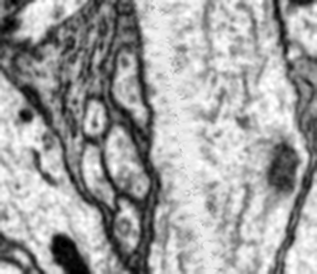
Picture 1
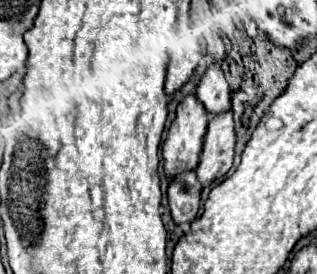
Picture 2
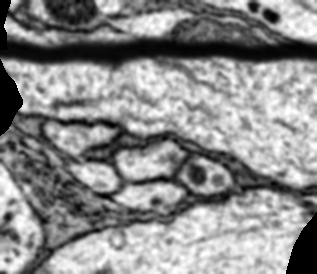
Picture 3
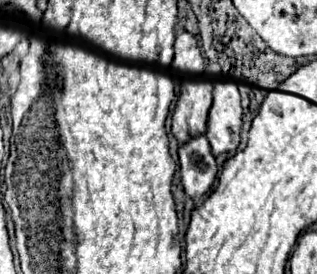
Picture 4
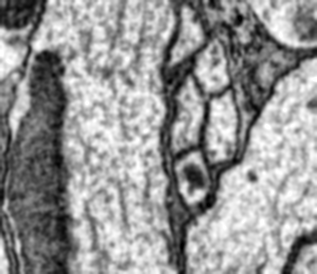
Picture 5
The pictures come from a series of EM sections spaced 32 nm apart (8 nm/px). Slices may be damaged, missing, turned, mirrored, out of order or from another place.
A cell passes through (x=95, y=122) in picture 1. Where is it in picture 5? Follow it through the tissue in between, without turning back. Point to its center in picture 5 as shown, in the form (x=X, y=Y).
(x=210, y=67)

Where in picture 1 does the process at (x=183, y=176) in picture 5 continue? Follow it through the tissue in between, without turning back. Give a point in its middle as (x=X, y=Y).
(x=126, y=229)

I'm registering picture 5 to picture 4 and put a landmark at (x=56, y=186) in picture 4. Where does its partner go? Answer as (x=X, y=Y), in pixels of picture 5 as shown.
(x=54, y=199)

